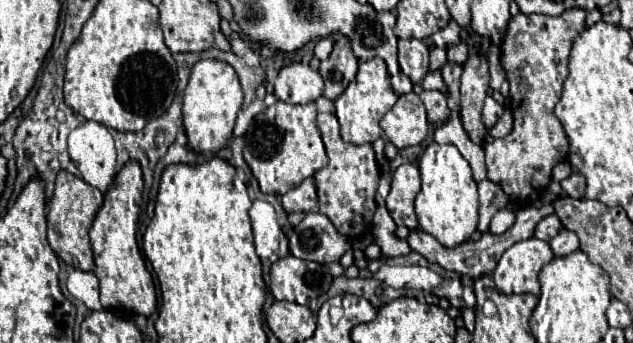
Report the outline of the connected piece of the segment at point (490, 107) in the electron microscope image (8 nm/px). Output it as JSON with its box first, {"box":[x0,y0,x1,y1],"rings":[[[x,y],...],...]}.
{"box":[482,95,504,127],"rings":[[[490,95],[484,99],[484,109],[482,109],[482,123],[484,123],[484,127],[494,127],[496,125],[496,121],[500,119],[500,115],[502,115],[502,111],[504,111],[504,107],[500,105],[500,103],[496,103]]]}

